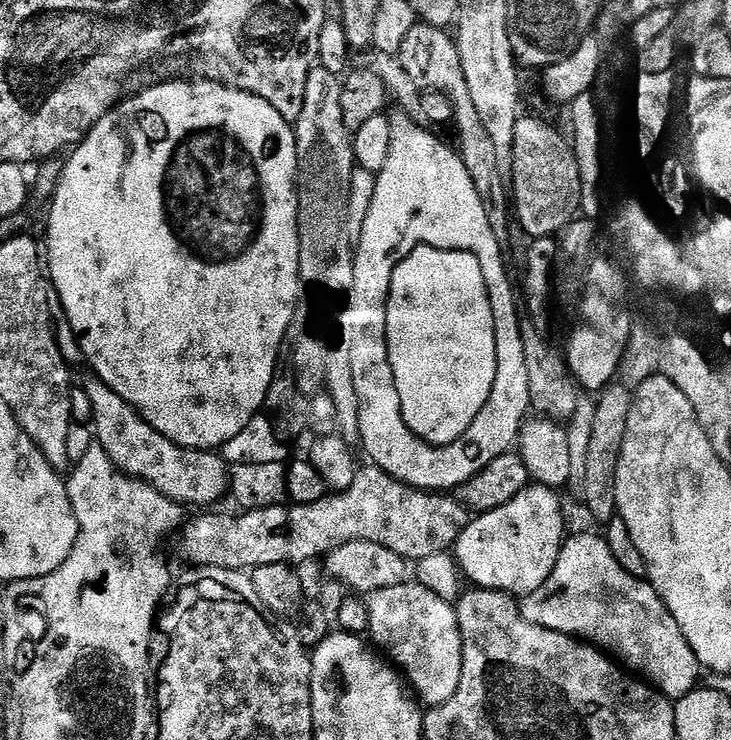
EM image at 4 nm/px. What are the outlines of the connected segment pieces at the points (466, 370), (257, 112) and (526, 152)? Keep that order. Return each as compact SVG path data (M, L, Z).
M420 241L419 244L413 245L410 256L397 260L392 266L391 276L388 277L387 296L384 296L383 303L378 305L383 308L384 359L389 371L392 372L392 389L395 389L400 422L404 426L404 431L408 432L416 443L423 444L425 448L430 448L433 452L447 451L468 436L473 424L480 419L481 412L488 408L489 400L492 400L496 389L496 377L500 373L499 341L496 341L496 312L493 307L492 293L489 292L487 276L484 276L483 267L480 265L480 255L471 249L451 250L437 244L429 244L428 241Z
M196 78L193 84L187 84L184 80L176 80L173 84L156 84L137 96L121 99L120 103L107 112L90 130L87 138L81 144L71 149L72 157L62 164L60 180L56 183L56 192L52 195L48 212L48 248L46 244L46 272L50 277L51 287L55 288L58 298L62 298L62 306L66 310L66 318L70 318L72 333L78 338L78 346L82 350L87 367L102 381L118 398L127 402L133 410L139 414L158 434L170 438L183 448L199 448L201 450L220 450L224 444L230 442L240 430L242 430L252 418L264 408L268 397L268 391L273 380L277 379L276 359L280 356L280 347L284 344L284 335L288 328L293 327L293 320L298 315L296 303L300 300L300 267L298 266L298 254L300 243L298 242L298 198L296 197L296 167L298 166L298 154L296 153L296 133L293 125L270 102L258 98L249 92L243 92L237 88L228 88L225 84L215 84L213 80Z
M520 118L517 125L514 126L513 166L510 175L512 200L510 196L510 204L514 209L515 223L516 220L520 223L521 230L528 235L528 238L552 238L563 233L564 229L577 219L578 213L581 211L582 182L578 162L573 145L567 139L565 140L540 120Z

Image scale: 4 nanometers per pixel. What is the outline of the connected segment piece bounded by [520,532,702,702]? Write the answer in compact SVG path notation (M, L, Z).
M584 532L581 536L569 535L560 546L558 562L554 570L550 570L550 578L546 578L542 586L523 597L520 609L530 622L546 630L574 636L615 658L629 673L651 684L657 692L673 702L690 694L701 683L700 663L694 650L690 650L690 642L686 642L678 622L674 622L674 614L670 614L670 610L647 579L626 574L626 570L618 566L618 558L614 558L603 535L595 536L592 532Z

